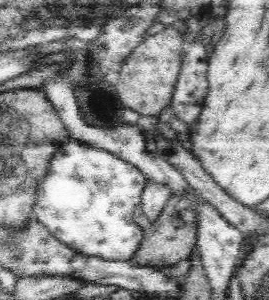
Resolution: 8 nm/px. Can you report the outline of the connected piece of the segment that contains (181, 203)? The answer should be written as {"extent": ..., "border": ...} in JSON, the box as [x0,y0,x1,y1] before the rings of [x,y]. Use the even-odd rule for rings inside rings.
{"extent":[129,189,204,271],"border":[[[196,189],[185,193],[185,195],[172,195],[165,204],[159,218],[151,223],[147,229],[144,229],[139,247],[129,261],[140,267],[157,271],[179,263],[183,259],[188,259],[192,249],[197,245],[198,205],[203,199],[204,197]]]}

